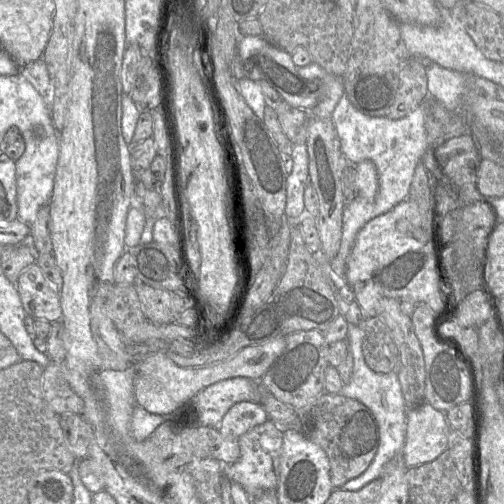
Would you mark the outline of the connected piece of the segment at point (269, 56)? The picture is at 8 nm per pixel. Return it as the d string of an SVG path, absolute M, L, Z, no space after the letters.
M245 35L238 47L246 78L266 81L291 106L302 110L314 108L325 95L324 81L303 78L292 60L291 54L276 47L263 36Z

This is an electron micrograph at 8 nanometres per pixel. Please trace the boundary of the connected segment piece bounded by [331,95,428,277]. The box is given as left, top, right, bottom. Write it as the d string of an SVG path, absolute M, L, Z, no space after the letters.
M343 95L333 110L331 119L346 158L352 164L364 160L373 162L379 175L379 188L374 199L358 197L347 202L344 207L342 240L331 263L333 272L344 277L348 257L361 228L371 219L390 211L409 194L415 169L428 150L426 101L403 118L389 119L364 114L351 103L347 95Z

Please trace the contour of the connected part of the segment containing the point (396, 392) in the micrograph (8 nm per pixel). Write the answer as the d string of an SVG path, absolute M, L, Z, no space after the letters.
M349 324L347 342L350 354L354 359L354 369L351 380L342 387L338 394L358 400L373 412L379 424L380 443L368 469L359 477L347 481L340 488L348 491L360 490L369 482L381 478L385 473L386 466L399 456L406 438L407 407L397 372L378 373L373 371L364 358L363 340L364 331L360 324Z

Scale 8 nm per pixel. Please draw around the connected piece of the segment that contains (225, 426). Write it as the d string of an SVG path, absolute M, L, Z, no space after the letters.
M243 401L229 409L223 417L218 431L224 437L238 440L243 434L267 420L267 413L261 404Z

